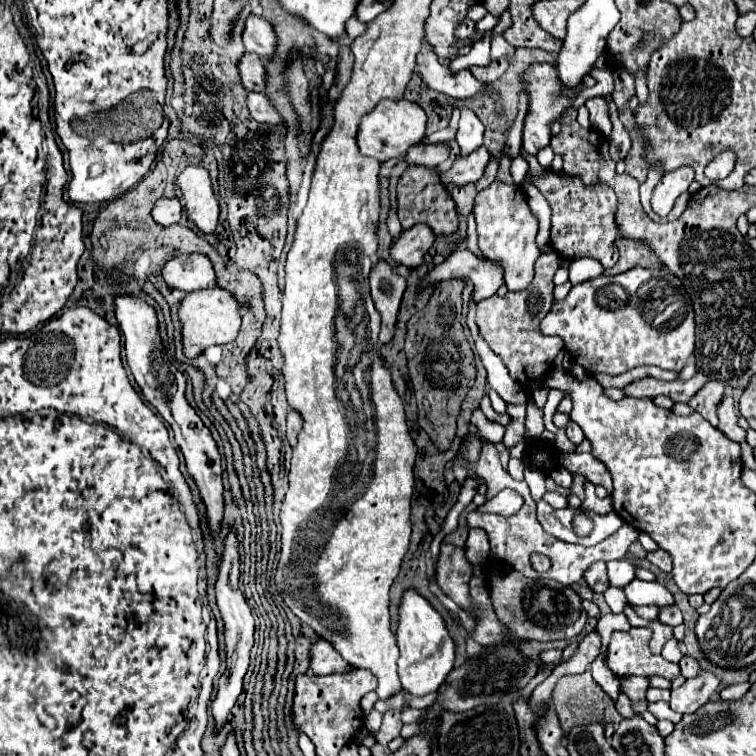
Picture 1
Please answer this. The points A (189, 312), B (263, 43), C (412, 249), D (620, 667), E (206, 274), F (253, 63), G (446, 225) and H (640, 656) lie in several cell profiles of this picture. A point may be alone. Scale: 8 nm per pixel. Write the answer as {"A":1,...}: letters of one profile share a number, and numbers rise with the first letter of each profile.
{"A":1,"B":2,"C":3,"D":4,"E":5,"F":6,"G":7,"H":4}

